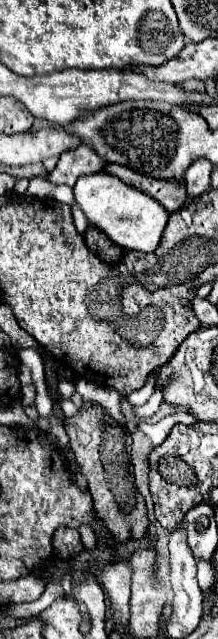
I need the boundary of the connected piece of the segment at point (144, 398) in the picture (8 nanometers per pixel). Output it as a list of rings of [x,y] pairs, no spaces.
[[[150,373],[147,377],[146,383],[143,388],[136,390],[128,395],[128,398],[133,398],[132,401],[135,401],[135,406],[140,406],[145,404],[154,392],[155,386],[155,374]]]

